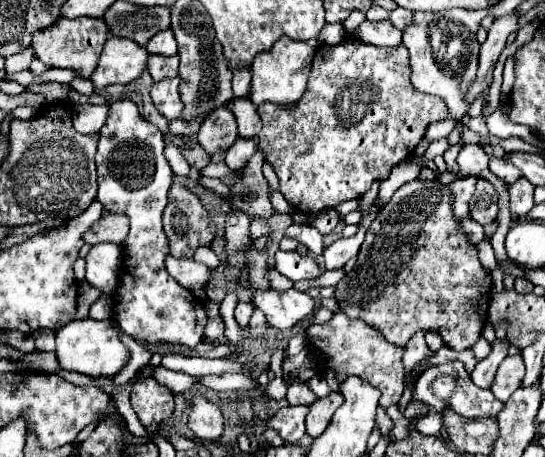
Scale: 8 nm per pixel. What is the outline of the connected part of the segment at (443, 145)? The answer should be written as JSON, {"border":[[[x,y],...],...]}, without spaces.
{"border":[[[441,138],[441,140],[433,140],[431,144],[429,144],[429,148],[427,148],[427,152],[425,152],[425,156],[423,158],[429,158],[429,160],[433,160],[435,156],[443,156],[443,152],[449,148],[449,142],[447,142],[447,138]]]}

